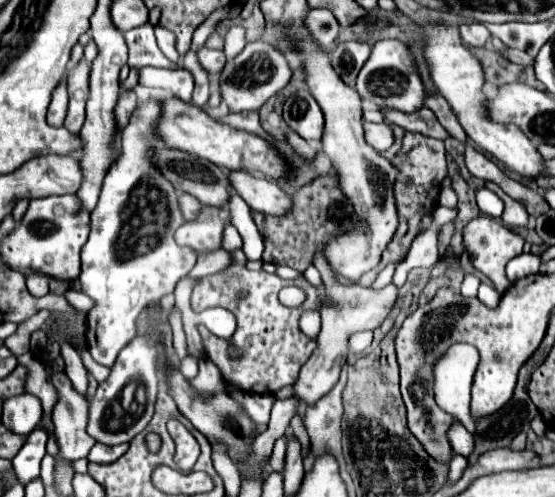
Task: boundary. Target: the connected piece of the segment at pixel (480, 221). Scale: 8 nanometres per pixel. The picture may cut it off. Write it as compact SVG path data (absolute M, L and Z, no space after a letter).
M480 216L480 218L474 218L474 220L464 228L464 242L466 242L466 248L468 248L468 254L470 254L470 260L472 260L474 268L480 270L482 274L486 274L486 276L494 282L496 290L498 290L500 294L504 294L504 290L510 286L510 280L506 278L504 268L506 268L506 264L508 264L514 256L522 254L524 238L518 236L518 234L514 234L514 232L510 232L510 230L508 230L506 226L502 226L498 220Z

